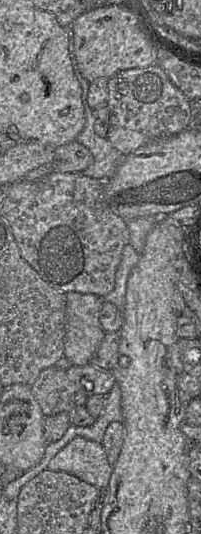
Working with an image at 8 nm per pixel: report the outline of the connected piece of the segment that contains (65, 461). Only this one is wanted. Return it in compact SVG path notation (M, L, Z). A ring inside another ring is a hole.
M83 437L73 438L49 461L46 469L72 474L100 490L106 490L112 474L101 443Z

